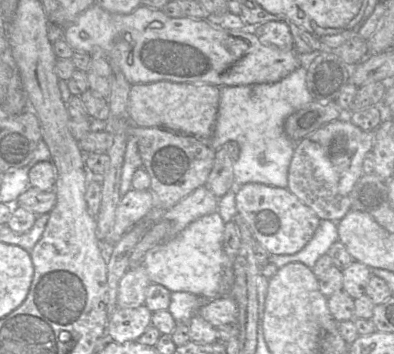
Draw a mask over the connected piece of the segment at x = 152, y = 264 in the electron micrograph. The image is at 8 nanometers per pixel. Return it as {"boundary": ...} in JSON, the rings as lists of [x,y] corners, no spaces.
{"boundary":[[[218,212],[190,223],[172,239],[158,244],[144,261],[149,279],[172,292],[189,292],[205,300],[223,297],[220,294],[222,270],[226,265],[223,249],[225,223]]]}

